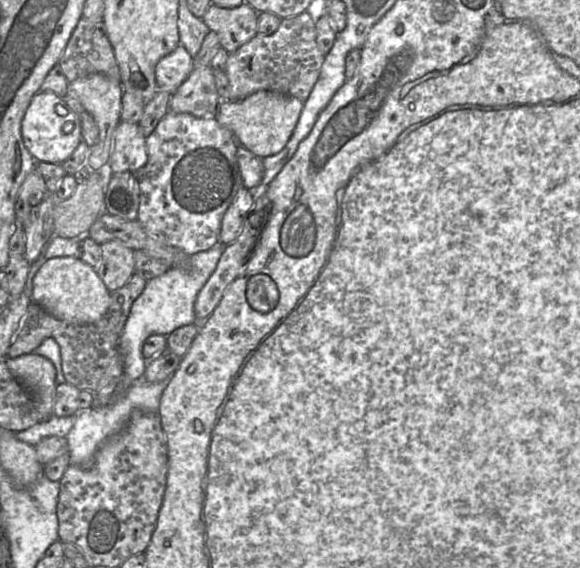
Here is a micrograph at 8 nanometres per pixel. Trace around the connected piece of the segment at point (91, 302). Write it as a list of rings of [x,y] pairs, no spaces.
[[[78,257],[48,259],[33,278],[32,300],[55,318],[73,324],[94,323],[106,315],[111,292],[97,271]]]

